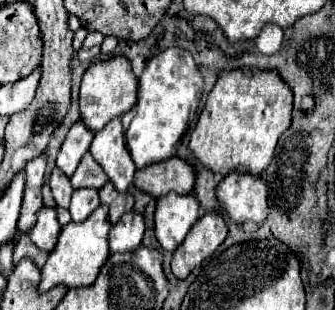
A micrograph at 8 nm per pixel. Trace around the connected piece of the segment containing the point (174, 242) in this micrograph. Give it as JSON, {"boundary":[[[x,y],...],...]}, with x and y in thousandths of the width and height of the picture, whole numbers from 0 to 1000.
{"boundary":[[[501,623],[496,635],[472,642],[466,661],[466,771],[484,803],[519,810],[567,745],[567,732],[597,706],[597,661],[591,642],[561,629]]]}

